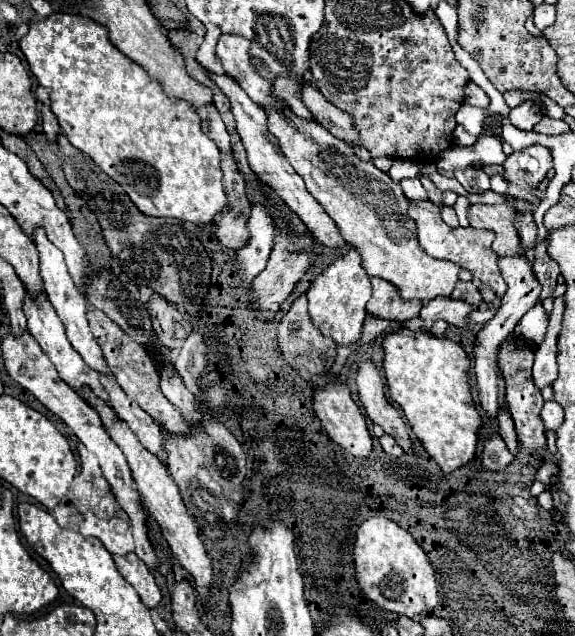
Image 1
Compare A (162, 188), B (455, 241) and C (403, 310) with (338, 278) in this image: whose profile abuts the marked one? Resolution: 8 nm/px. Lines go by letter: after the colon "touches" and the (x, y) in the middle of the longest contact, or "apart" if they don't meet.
A: apart
B: apart
C: touches (370, 296)

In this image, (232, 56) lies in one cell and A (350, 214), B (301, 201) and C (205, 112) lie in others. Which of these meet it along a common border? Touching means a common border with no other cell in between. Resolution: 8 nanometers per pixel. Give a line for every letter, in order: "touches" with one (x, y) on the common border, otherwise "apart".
A: touches (276, 108)
B: touches (244, 90)
C: apart

